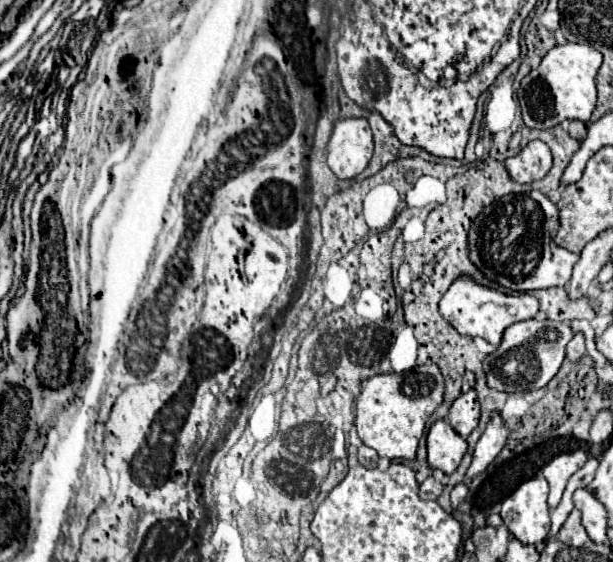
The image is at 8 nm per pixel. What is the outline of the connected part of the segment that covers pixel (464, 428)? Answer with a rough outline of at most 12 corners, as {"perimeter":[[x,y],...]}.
{"perimeter":[[471,389],[449,409],[449,423],[465,439],[479,423]]}

